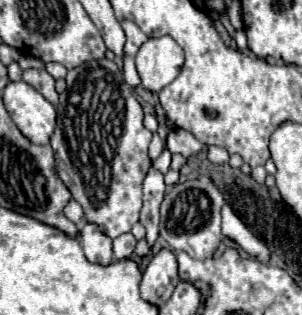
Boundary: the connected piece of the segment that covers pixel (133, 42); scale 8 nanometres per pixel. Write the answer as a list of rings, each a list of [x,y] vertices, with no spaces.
[[[124,20],[122,22],[122,28],[126,32],[126,46],[124,46],[124,54],[126,56],[134,56],[138,52],[138,48],[148,40],[146,34],[130,20]]]

